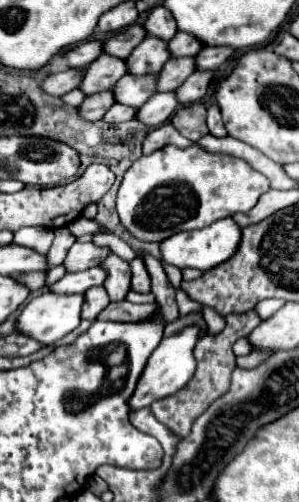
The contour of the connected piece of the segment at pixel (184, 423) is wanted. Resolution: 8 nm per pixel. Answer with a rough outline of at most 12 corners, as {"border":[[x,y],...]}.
{"border":[[227,315],[195,347],[197,371],[151,405],[157,421],[187,437],[193,421],[231,385],[233,343],[259,323]]}

